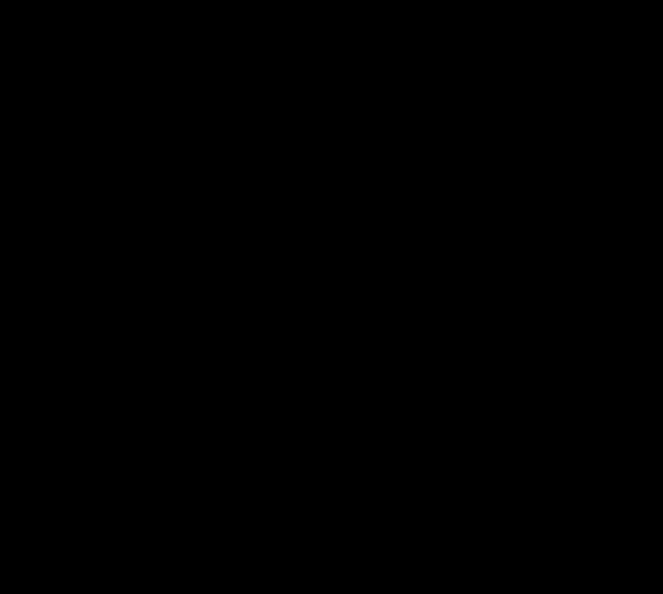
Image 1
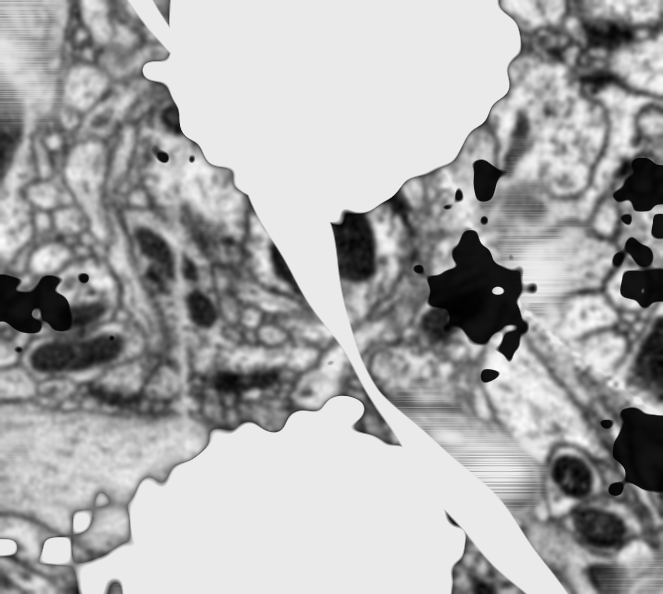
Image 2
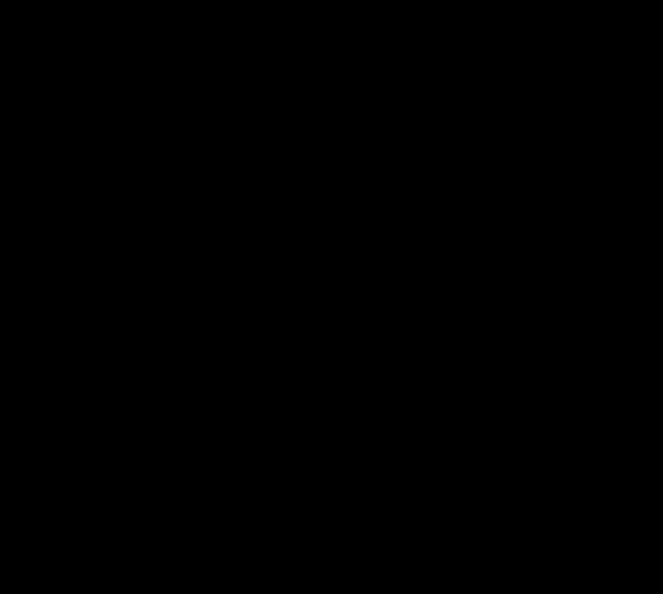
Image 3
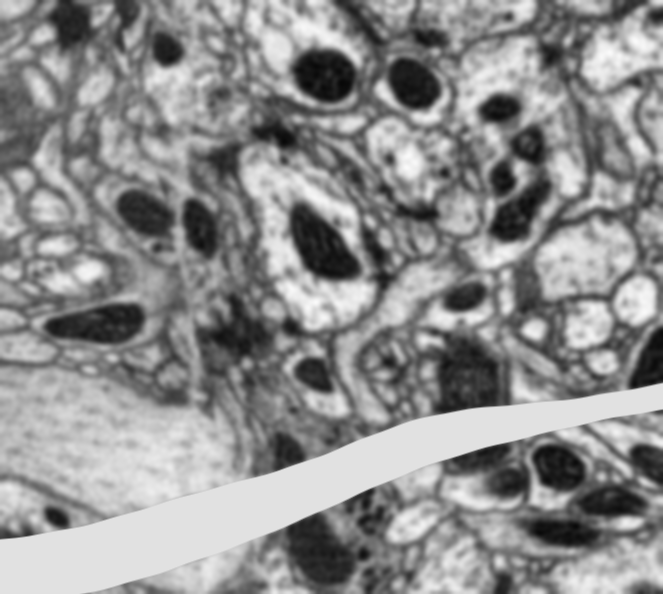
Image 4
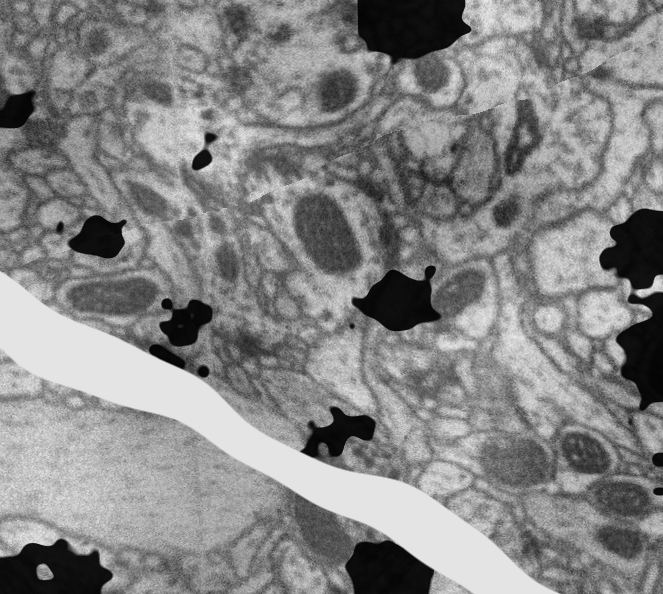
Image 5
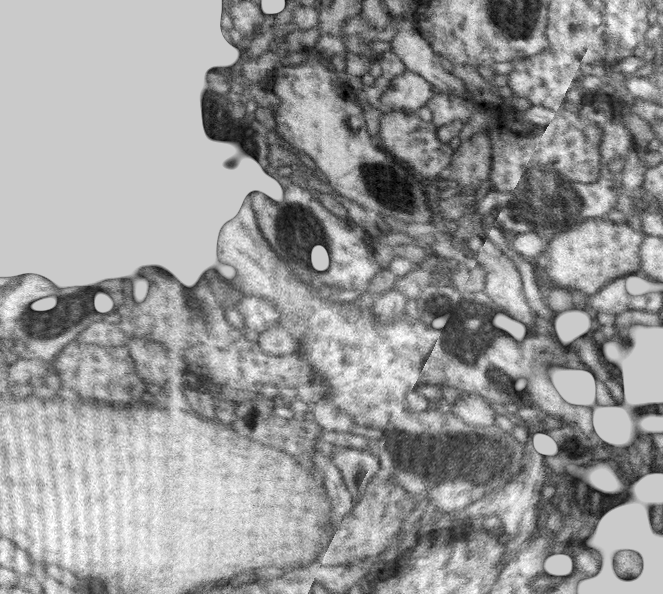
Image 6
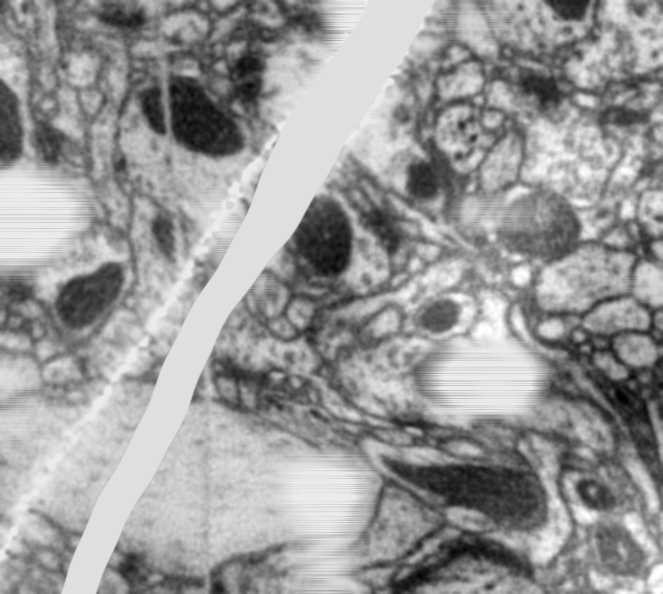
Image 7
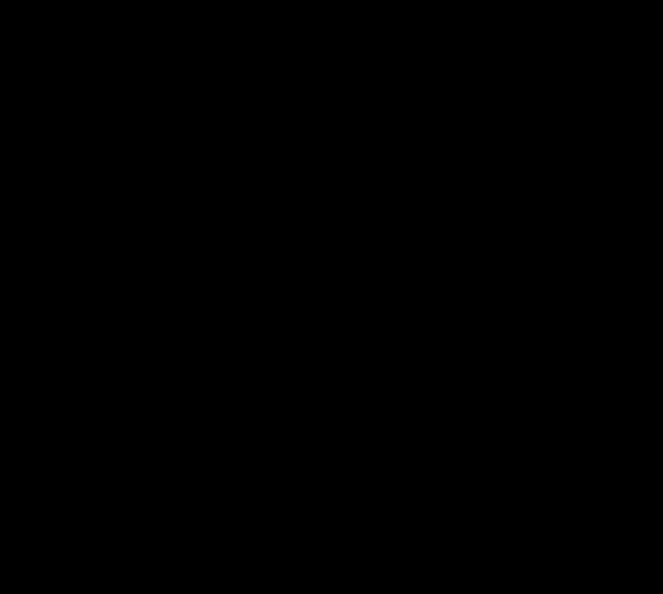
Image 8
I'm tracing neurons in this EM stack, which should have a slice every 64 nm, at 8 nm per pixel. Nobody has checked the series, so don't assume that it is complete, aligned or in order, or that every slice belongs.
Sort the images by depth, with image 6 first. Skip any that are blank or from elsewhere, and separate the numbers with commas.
6, 7, 2, 5, 4

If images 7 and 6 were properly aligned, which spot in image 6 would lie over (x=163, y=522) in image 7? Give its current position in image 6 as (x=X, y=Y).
(x=126, y=549)

